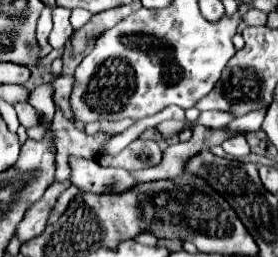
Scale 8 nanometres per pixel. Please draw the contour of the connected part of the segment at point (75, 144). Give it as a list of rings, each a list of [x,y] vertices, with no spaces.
[[[55,111],[51,135],[55,137],[56,172],[55,180],[63,182],[69,178],[69,155],[81,155],[81,157],[95,157],[99,149],[113,137],[111,133],[99,131],[97,135],[85,135],[85,131],[77,129],[71,119],[65,119],[59,111]]]

